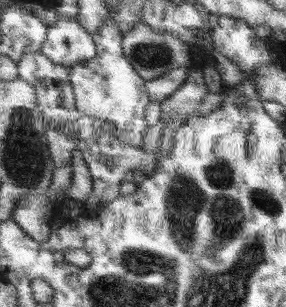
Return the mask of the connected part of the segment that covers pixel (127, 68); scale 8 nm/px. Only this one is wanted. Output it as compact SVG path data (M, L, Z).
M104 21L99 32L92 36L96 45L95 57L69 66L70 80L80 114L90 115L98 121L109 121L121 143L139 147L142 131L148 127L144 110L150 103L150 97L146 92L146 80L134 70L133 62L124 56L123 36L115 27L115 21Z

